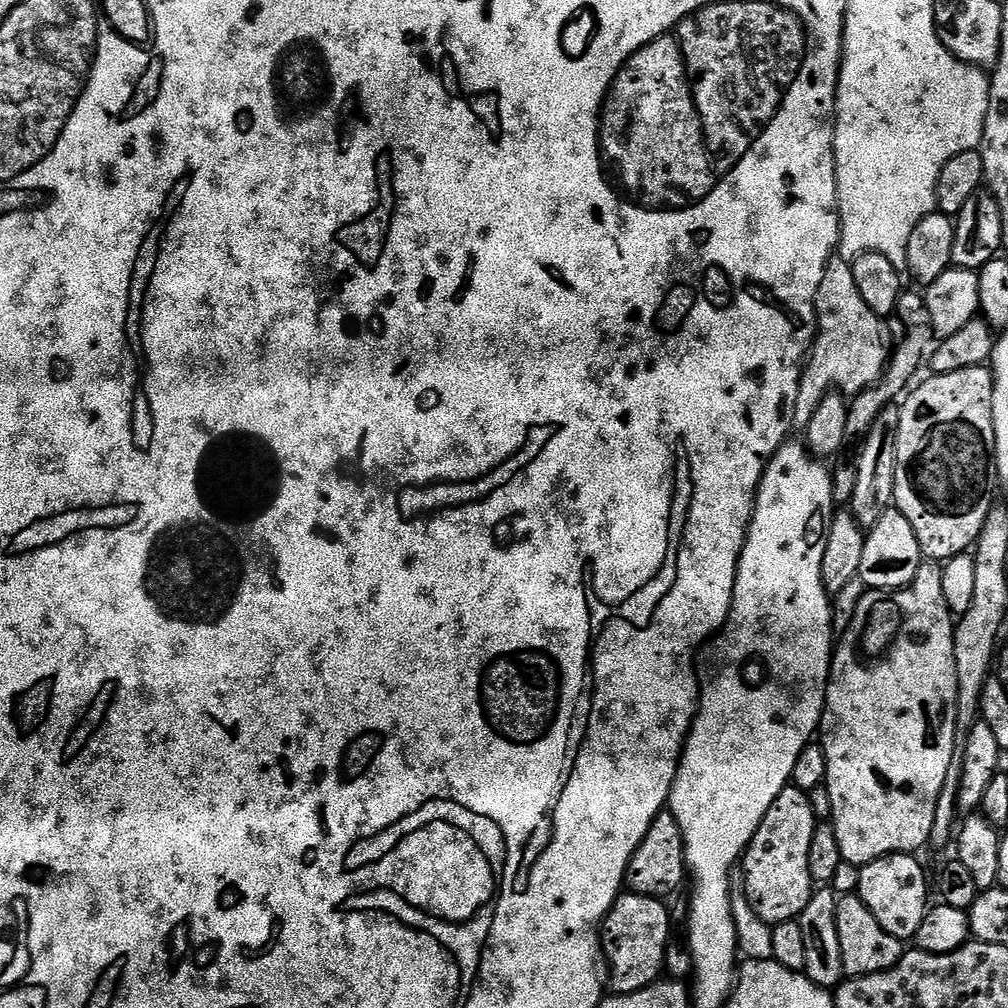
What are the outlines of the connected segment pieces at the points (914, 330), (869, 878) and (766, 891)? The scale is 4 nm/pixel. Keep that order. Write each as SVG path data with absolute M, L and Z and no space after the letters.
M901 291L900 297L897 300L895 315L897 317L900 316L905 330L908 331L908 337L897 346L896 352L894 348L894 355L889 359L879 384L874 388L868 388L865 392L860 392L858 395L851 397L848 413L846 414L844 449L835 457L834 463L836 465L831 465L830 468L832 474L833 505L851 505L854 488L857 485L859 460L857 449L861 447L861 443L867 438L868 431L874 425L875 419L878 418L884 408L893 402L899 401L909 391L910 385L917 379L916 371L919 370L920 363L923 360L925 363L926 349L929 347L928 340L930 341L930 325L925 297L919 291L916 292Z
M896 852L893 856L883 856L860 868L860 899L866 902L874 918L878 918L882 930L905 942L915 937L917 930L922 926L924 916L930 910L930 876L928 880L923 866L916 859L915 855L907 852Z
M784 788L782 794L774 798L774 806L766 810L766 818L762 818L754 838L744 850L742 894L754 914L773 926L800 917L814 891L810 874L810 842L814 838L818 817L812 809L812 799L801 788Z

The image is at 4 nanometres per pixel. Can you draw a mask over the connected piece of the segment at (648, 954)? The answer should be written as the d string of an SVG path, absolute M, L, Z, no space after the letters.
M625 891L604 919L600 929L602 956L606 961L606 980L615 995L625 996L649 988L661 979L665 971L666 946L673 935L672 920L668 917L668 908L664 904L667 903L655 896Z

